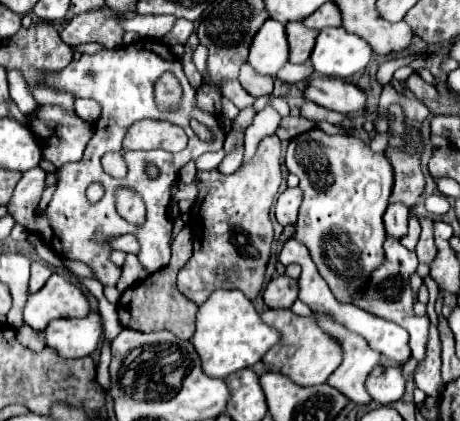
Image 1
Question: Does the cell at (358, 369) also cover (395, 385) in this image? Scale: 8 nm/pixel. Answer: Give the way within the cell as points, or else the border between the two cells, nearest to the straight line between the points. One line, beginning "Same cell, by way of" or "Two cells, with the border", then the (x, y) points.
Two cells, with the border (373, 402), (371, 396), (369, 396), (368, 390), (365, 388), (365, 380), (368, 378), (369, 372), (372, 372), (379, 365)

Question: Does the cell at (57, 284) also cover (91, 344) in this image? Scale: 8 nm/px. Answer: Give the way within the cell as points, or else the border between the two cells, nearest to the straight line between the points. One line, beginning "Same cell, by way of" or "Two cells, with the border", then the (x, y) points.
Two cells, with the border (35, 332), (44, 330), (49, 325), (49, 322), (52, 322), (54, 319), (85, 318), (85, 316), (88, 316), (90, 313)

